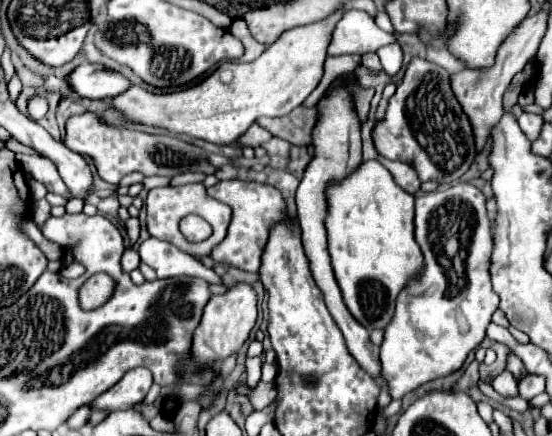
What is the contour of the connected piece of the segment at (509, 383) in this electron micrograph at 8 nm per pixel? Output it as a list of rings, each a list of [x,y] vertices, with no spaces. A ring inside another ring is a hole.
[[[507,370],[493,379],[492,387],[497,393],[504,397],[515,397],[519,395],[518,382]]]

